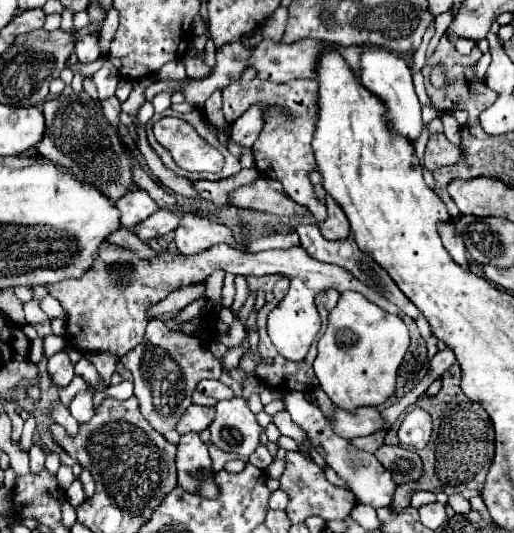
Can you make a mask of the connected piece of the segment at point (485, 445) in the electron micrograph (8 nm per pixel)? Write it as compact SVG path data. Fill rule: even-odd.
M458 364L450 366L442 374L440 392L434 398L424 396L424 398L420 398L418 404L408 406L398 416L392 430L388 430L388 434L386 434L388 444L398 444L398 436L396 436L398 426L402 424L404 416L408 412L412 412L414 408L424 408L432 416L432 422L434 422L428 446L424 450L416 450L416 454L420 454L420 458L424 462L424 474L416 482L408 482L408 484L396 488L396 494L394 494L396 510L410 506L410 496L414 490L428 490L428 492L436 490L436 492L446 492L446 494L460 494L466 500L470 500L472 496L480 496L480 492L484 488L486 474L488 474L488 468L494 458L494 428L492 428L492 422L490 422L488 414L484 412L484 408L480 408L480 404L466 398L466 394L460 388L460 380L462 380L462 370L458 368Z

